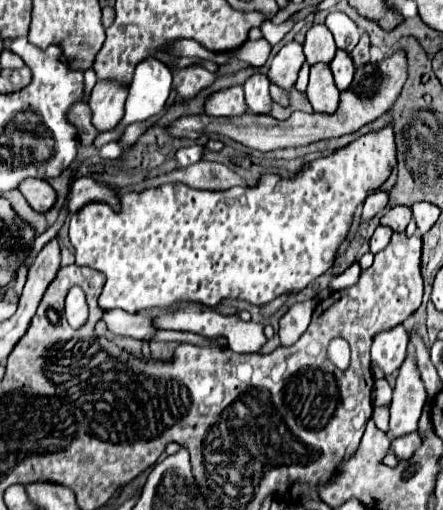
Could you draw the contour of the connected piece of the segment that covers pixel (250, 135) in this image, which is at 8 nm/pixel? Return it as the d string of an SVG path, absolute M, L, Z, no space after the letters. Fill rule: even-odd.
M363 31L357 47L351 51L351 57L357 67L355 77L353 77L349 89L345 89L341 93L339 107L331 115L329 113L307 115L303 111L295 111L287 121L277 121L271 115L255 115L255 113L245 113L239 117L211 117L205 113L203 115L183 115L167 127L167 133L171 133L173 137L189 137L189 139L197 139L203 133L225 135L225 137L231 137L231 139L235 139L251 149L263 151L263 153L281 149L281 147L309 145L319 139L353 133L361 125L365 125L365 123L377 119L379 115L383 115L385 111L389 111L391 105L397 101L397 97L401 95L401 89L407 81L407 53L403 49L399 49L399 51L393 51L387 59L383 59L379 63L367 63L369 61L369 35Z

